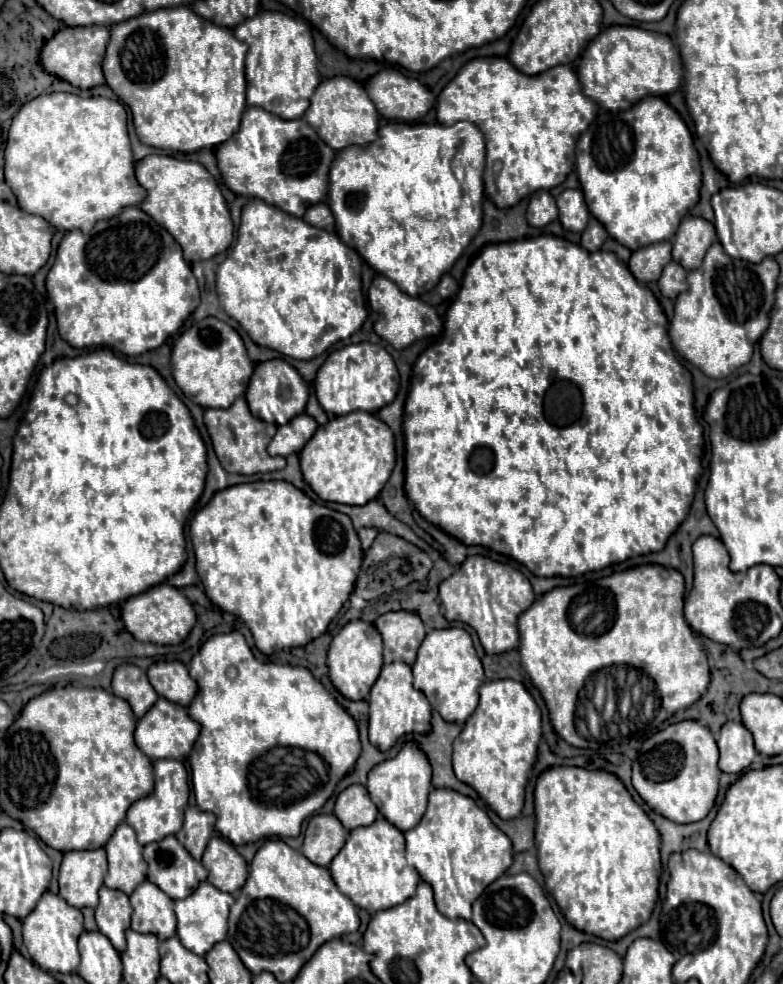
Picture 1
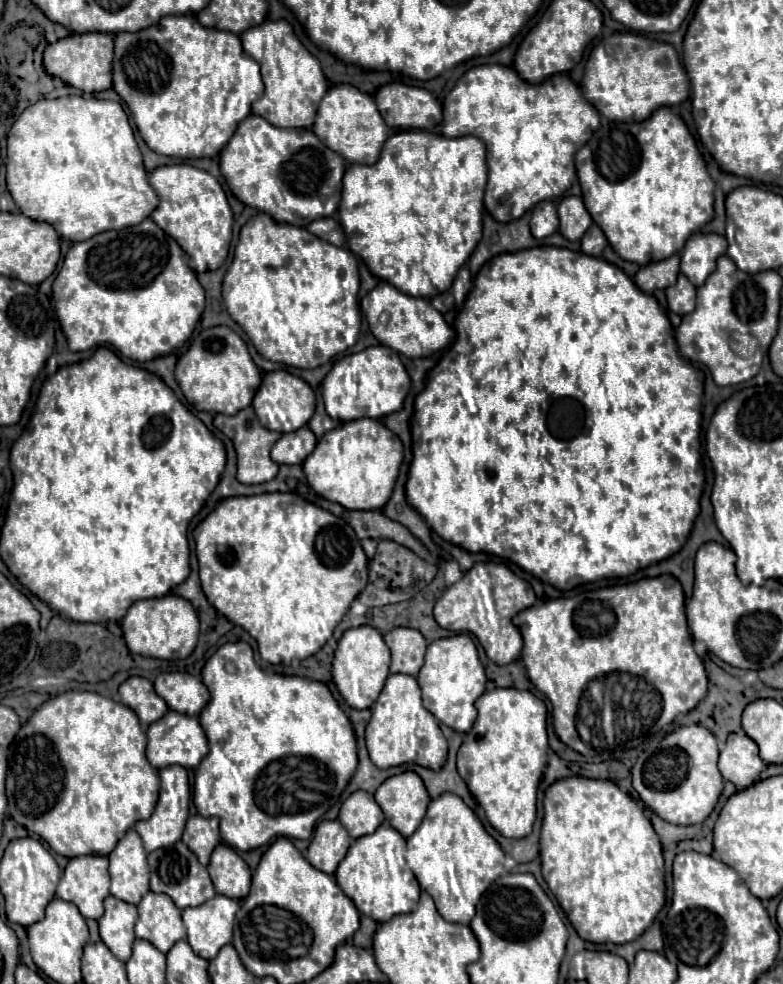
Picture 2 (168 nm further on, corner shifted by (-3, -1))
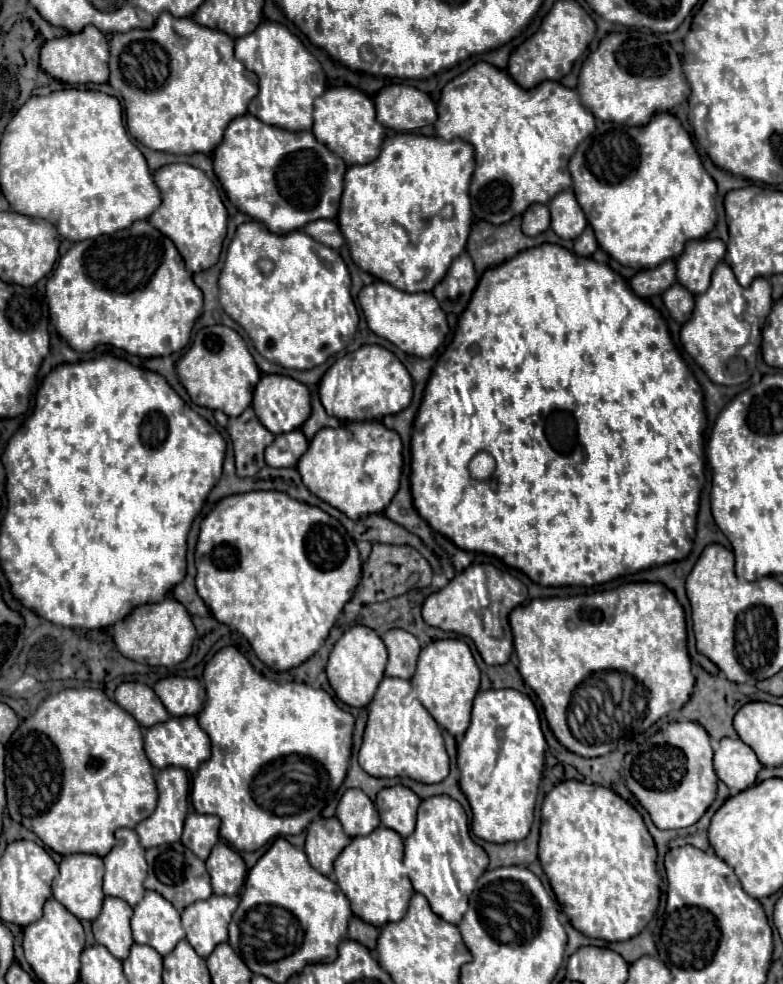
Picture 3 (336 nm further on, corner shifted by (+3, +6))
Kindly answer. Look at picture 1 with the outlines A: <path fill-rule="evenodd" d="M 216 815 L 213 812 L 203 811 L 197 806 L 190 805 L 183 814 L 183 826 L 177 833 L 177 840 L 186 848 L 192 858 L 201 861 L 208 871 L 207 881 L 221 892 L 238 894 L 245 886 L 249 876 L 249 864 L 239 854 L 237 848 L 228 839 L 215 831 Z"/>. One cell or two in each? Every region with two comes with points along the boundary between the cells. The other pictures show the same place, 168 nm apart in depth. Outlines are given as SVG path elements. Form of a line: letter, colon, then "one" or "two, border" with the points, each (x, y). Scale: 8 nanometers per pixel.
A: two, border (215, 833), (207, 842), (201, 855), (201, 860)

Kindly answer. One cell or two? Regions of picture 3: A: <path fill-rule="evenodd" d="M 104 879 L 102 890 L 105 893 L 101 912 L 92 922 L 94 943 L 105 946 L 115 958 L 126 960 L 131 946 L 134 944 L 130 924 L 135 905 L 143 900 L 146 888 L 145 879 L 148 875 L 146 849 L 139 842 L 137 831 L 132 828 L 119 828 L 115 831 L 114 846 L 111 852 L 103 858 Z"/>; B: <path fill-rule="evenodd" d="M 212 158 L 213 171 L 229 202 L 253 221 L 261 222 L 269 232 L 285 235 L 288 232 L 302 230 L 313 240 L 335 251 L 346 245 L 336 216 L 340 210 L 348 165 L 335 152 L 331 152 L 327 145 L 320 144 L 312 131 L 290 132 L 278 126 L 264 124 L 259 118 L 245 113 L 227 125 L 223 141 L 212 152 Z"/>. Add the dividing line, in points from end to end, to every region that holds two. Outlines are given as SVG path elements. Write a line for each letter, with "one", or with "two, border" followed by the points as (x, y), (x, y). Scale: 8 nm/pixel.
A: two, border (106, 897), (120, 897), (133, 907)
B: two, border (335, 219), (312, 220), (301, 229)

